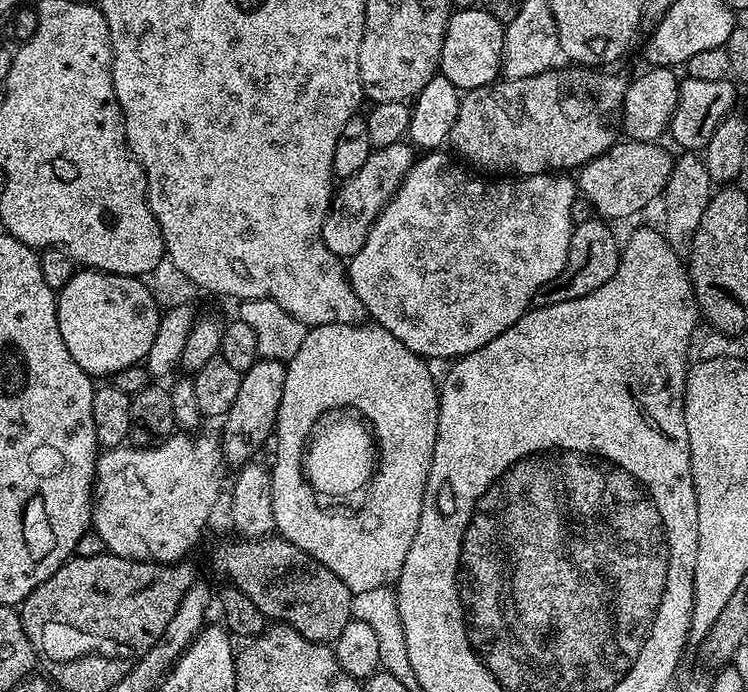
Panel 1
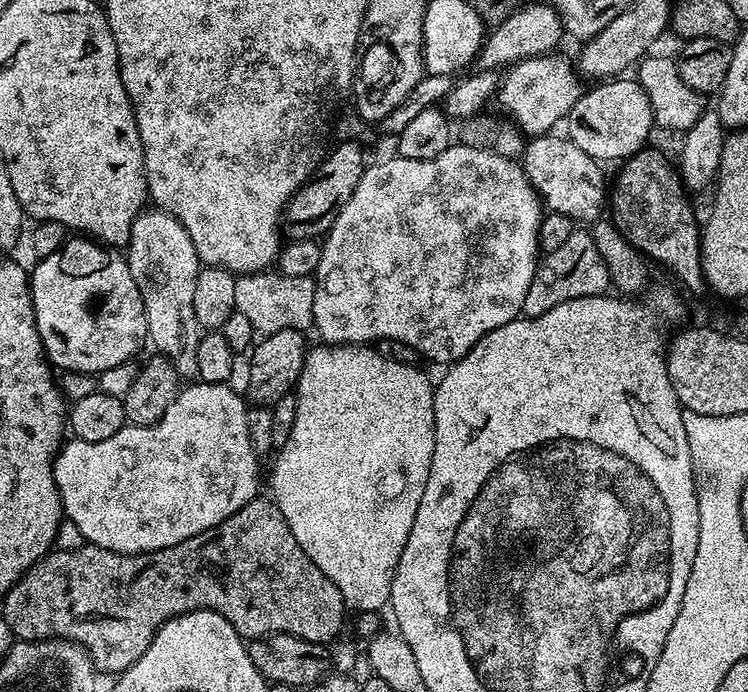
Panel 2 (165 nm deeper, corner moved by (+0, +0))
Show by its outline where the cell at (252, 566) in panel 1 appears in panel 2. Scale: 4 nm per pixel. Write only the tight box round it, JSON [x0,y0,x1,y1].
[2,498,346,674]

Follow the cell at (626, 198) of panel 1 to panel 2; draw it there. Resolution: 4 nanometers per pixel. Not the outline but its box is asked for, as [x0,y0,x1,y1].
[522,135,606,222]

